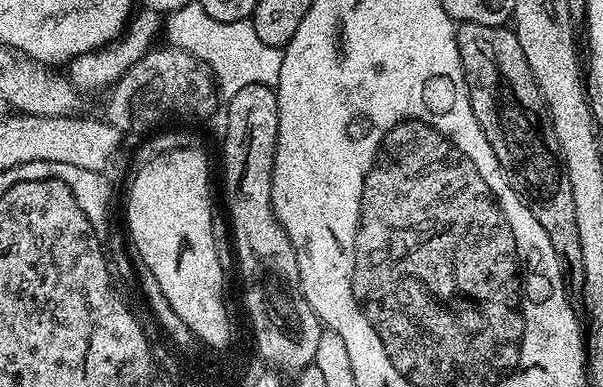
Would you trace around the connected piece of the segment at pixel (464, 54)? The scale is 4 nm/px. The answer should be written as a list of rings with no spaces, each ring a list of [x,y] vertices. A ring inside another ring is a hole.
[[[462,23],[456,29],[456,44],[474,117],[478,117],[478,125],[482,133],[486,133],[486,141],[490,141],[490,149],[494,149],[500,168],[508,178],[508,184],[528,206],[530,213],[534,213],[534,221],[538,221],[538,225],[546,229],[546,237],[550,237],[550,245],[554,245],[554,253],[561,268],[566,272],[567,282],[573,288],[583,288],[582,244],[578,242],[578,220],[574,217],[574,192],[570,190],[570,177],[566,173],[562,149],[558,145],[550,113],[534,81],[534,73],[530,73],[530,65],[526,65],[526,57],[522,53],[522,45],[518,45],[515,30],[507,26],[491,27],[477,23]]]

